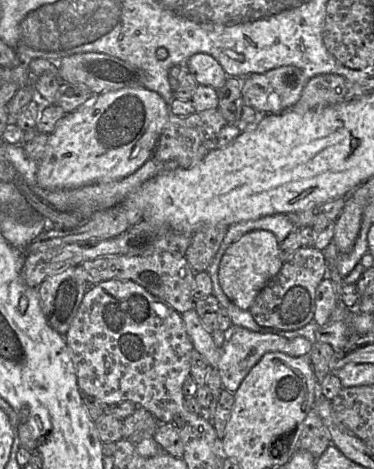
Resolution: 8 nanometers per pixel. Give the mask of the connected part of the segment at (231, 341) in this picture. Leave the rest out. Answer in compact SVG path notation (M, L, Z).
M192 308L182 315L186 333L188 334L193 347L208 361L211 367L219 372L221 383L225 390L235 393L250 370L268 352L281 352L292 357L309 355L313 344L304 337L285 338L271 333L260 333L248 330L239 326L232 326L230 332L223 332L224 344L218 348L213 341L211 333L203 326L196 310Z

